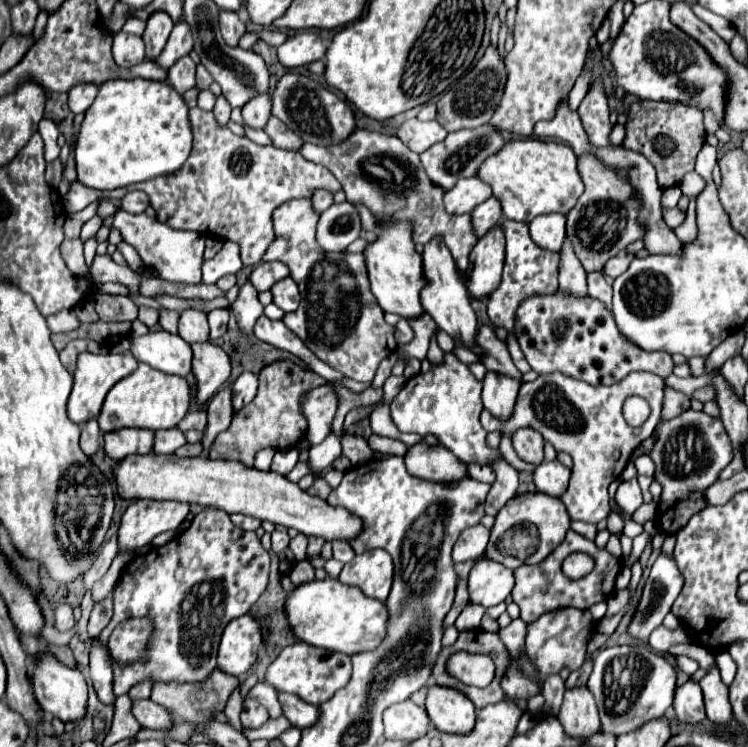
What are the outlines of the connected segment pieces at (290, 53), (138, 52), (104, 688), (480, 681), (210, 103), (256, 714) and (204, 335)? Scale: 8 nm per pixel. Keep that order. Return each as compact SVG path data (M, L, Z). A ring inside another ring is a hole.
M314 32L294 34L278 48L278 58L286 68L298 68L314 60L322 60L324 54L326 46L322 38Z
M118 32L114 36L112 54L114 54L114 62L122 68L130 68L146 60L142 38L134 34L124 34L124 32Z
M92 642L90 650L90 678L94 684L94 690L98 694L98 700L102 704L114 704L116 696L112 692L112 666L110 666L110 656L104 646Z
M456 652L446 662L446 672L470 686L488 686L494 676L494 662L488 656Z
M202 90L200 96L198 96L198 108L206 110L206 112L212 112L214 104L216 104L216 96L210 90Z
M244 700L244 708L242 708L242 714L240 714L240 720L242 720L242 728L244 730L254 730L254 728L260 728L262 724L268 722L268 712L264 706L260 706L256 700Z
M184 310L180 316L180 326L178 334L188 342L206 342L208 340L208 322L206 322L206 312L200 310Z

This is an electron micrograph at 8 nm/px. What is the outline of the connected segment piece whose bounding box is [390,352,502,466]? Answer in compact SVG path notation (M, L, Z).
M446 354L442 366L432 366L428 374L416 374L410 378L400 394L390 402L390 418L400 432L416 432L426 436L434 434L442 446L446 446L458 460L466 464L490 466L502 458L500 450L492 450L486 444L486 430L480 424L482 382L472 376L466 364Z

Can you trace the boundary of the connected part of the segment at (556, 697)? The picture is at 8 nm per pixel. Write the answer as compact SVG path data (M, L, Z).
M556 674L556 676L548 676L542 688L542 696L544 696L544 712L550 716L556 716L560 706L562 706L562 698L564 698L564 680Z

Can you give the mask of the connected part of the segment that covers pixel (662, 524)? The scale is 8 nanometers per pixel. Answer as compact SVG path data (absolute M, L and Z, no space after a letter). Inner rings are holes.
M688 408L674 420L660 420L654 430L654 448L650 450L650 458L656 464L654 480L662 486L662 496L658 504L658 514L654 518L656 526L662 534L676 534L682 530L692 514L702 512L706 508L706 488L712 486L720 472L732 460L732 446L726 430L722 428L722 420L708 416L704 410Z

